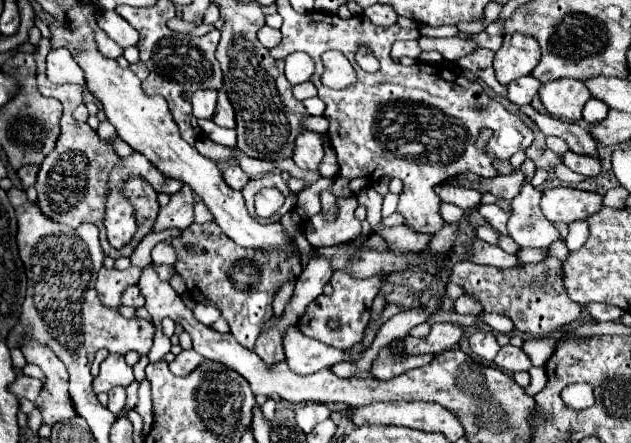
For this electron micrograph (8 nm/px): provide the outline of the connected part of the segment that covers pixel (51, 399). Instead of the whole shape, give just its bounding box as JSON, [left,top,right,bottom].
[21,342,77,426]

